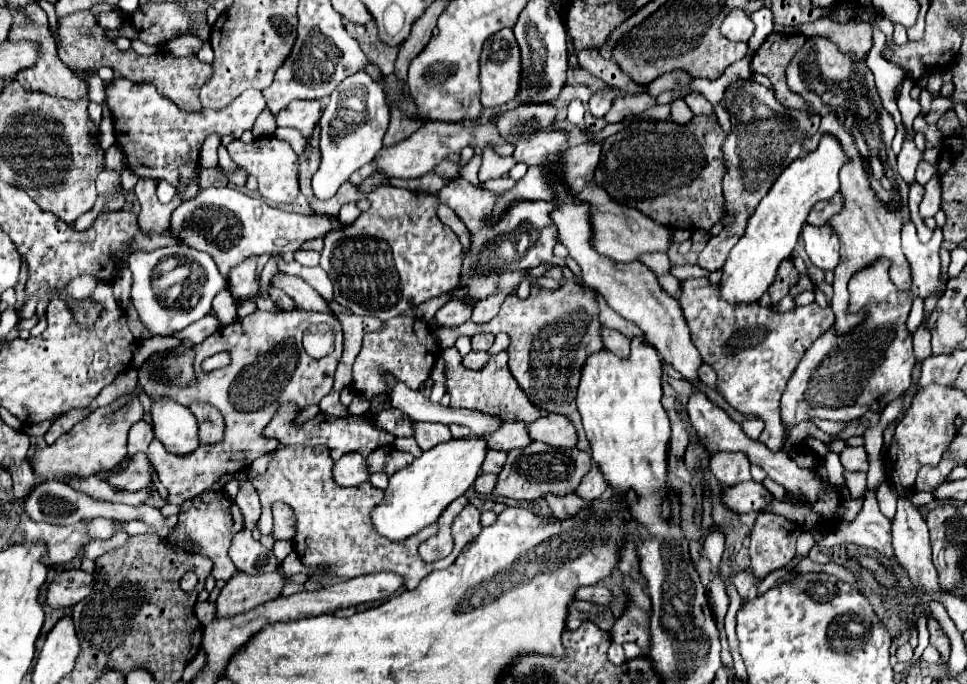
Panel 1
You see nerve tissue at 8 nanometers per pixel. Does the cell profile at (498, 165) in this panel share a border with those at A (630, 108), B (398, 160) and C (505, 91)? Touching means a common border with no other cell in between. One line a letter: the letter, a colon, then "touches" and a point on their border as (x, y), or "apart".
A: apart
B: touches (496, 152)
C: apart

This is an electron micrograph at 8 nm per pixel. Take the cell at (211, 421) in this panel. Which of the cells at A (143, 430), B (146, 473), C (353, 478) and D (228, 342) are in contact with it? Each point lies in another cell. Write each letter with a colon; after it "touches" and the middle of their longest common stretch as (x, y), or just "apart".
A: apart
B: apart
C: apart
D: touches (223, 421)

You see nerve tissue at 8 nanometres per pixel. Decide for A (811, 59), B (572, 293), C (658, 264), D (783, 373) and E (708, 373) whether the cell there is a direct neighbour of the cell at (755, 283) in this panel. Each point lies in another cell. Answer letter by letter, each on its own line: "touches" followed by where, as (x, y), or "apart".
A: touches (842, 149)
B: apart
C: apart
D: touches (732, 302)
E: apart

